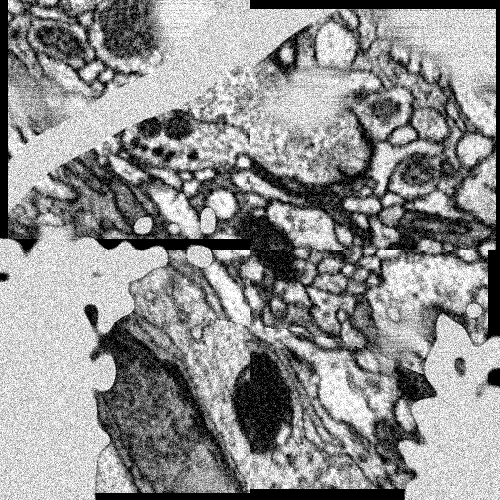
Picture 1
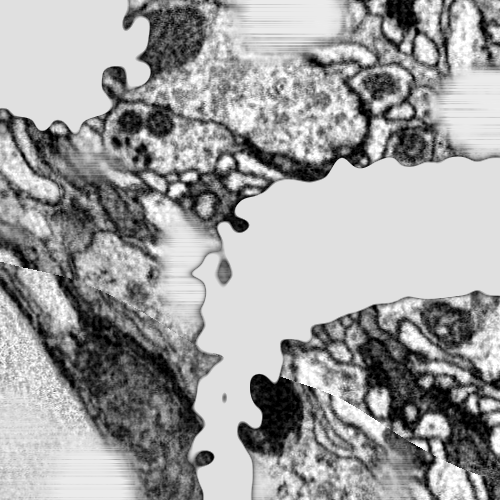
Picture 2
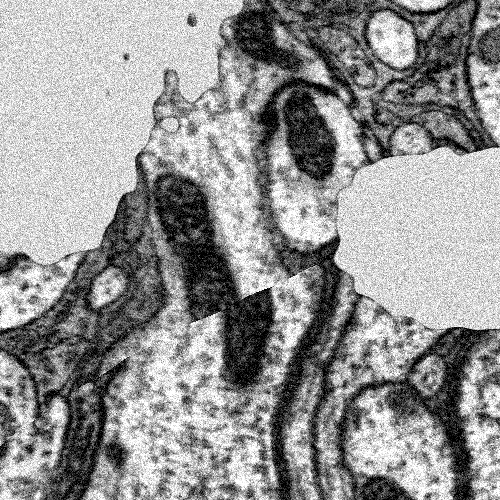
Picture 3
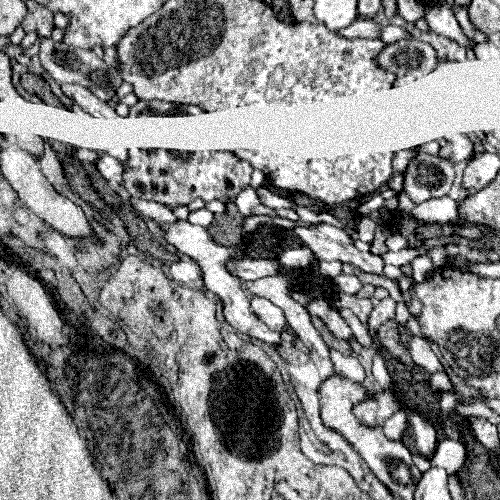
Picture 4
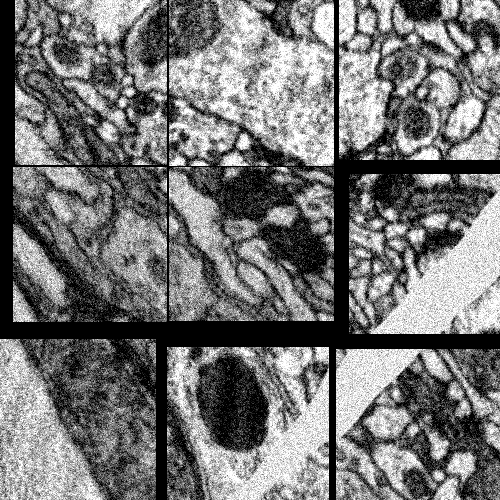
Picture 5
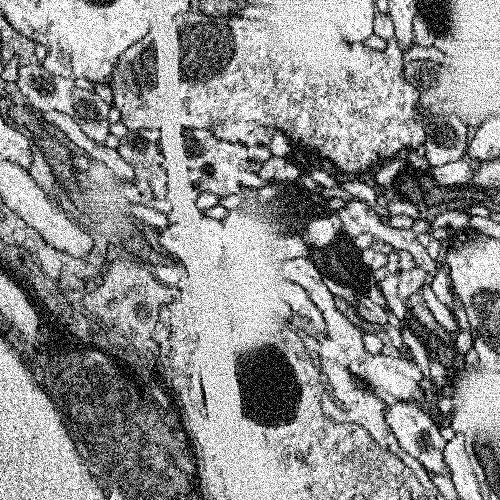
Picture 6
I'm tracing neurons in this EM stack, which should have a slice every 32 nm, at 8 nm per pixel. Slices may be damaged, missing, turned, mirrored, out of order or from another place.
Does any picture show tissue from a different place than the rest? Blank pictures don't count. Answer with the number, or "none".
3

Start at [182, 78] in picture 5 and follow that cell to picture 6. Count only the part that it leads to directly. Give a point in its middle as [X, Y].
[346, 102]

